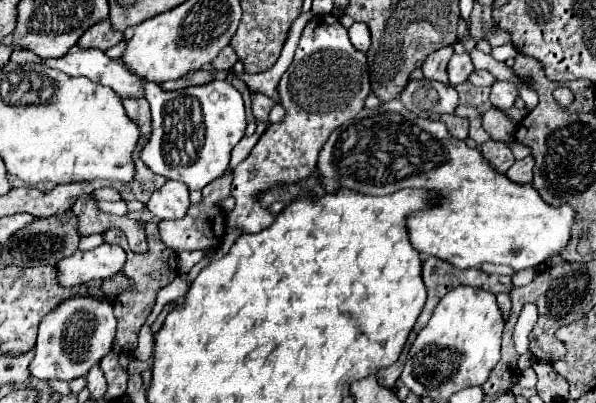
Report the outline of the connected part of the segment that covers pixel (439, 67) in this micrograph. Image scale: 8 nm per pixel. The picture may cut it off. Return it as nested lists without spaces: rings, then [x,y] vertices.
[[[446,46],[434,54],[430,54],[426,58],[426,64],[422,66],[424,70],[424,78],[426,80],[438,80],[442,84],[448,84],[448,74],[446,74],[446,64],[450,60],[450,56],[454,54],[452,46]]]

